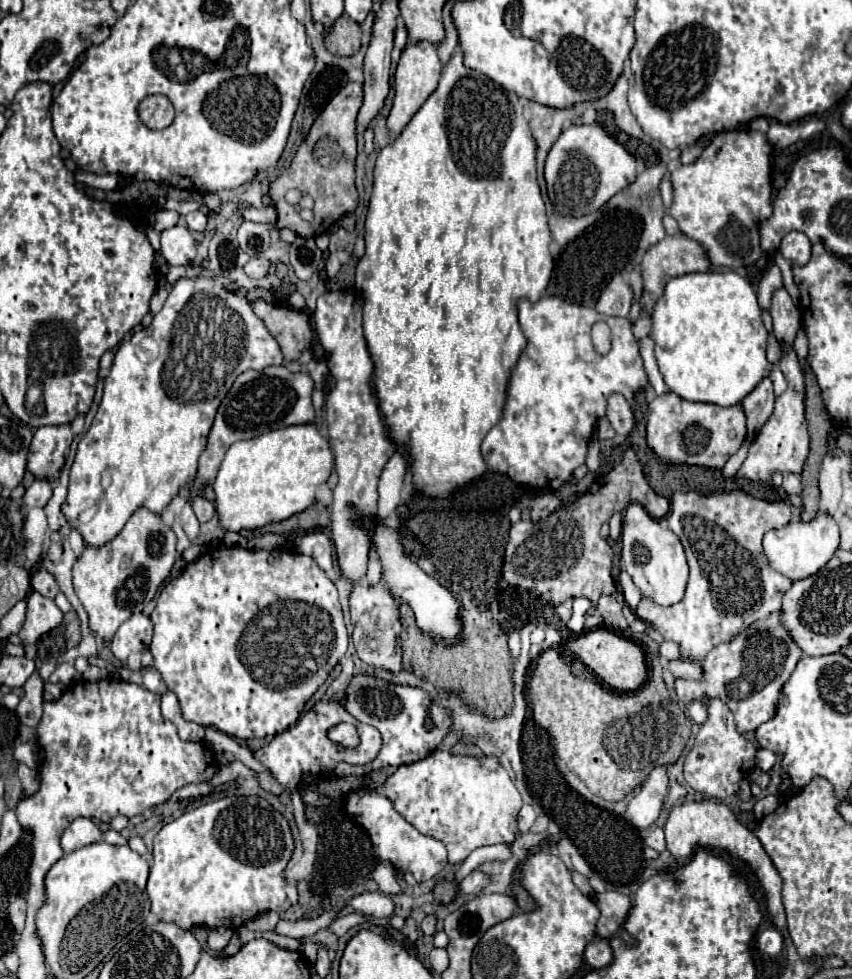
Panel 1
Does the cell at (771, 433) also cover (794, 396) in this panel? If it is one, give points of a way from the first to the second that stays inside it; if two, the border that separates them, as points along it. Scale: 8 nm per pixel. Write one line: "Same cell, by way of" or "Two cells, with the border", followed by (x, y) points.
Same cell, by way of (778, 431)

